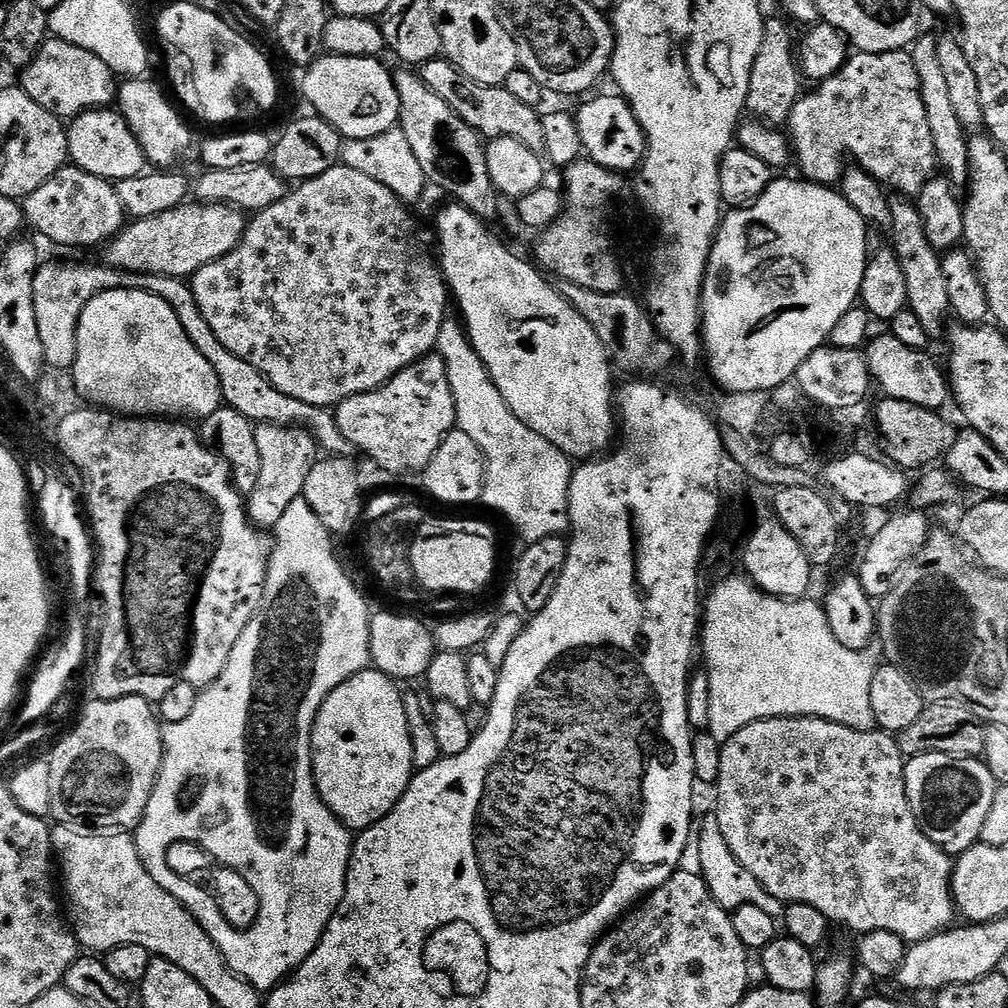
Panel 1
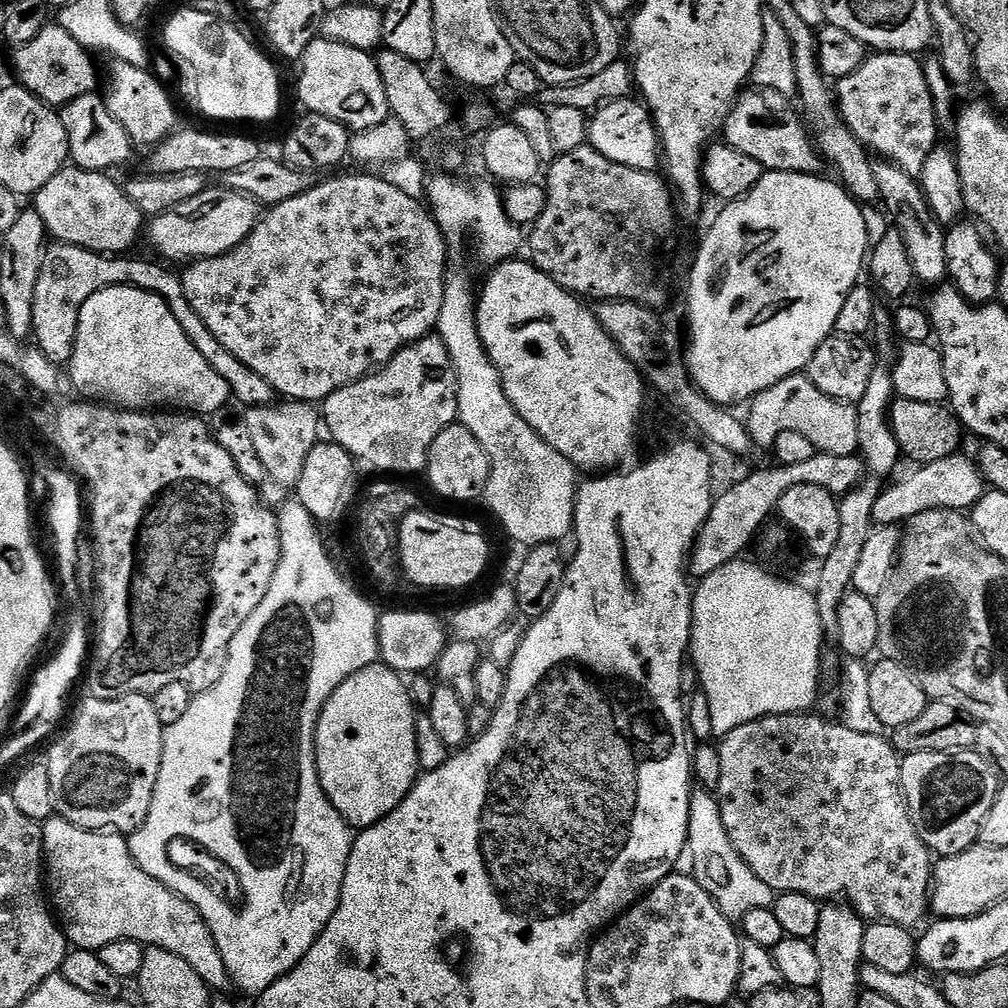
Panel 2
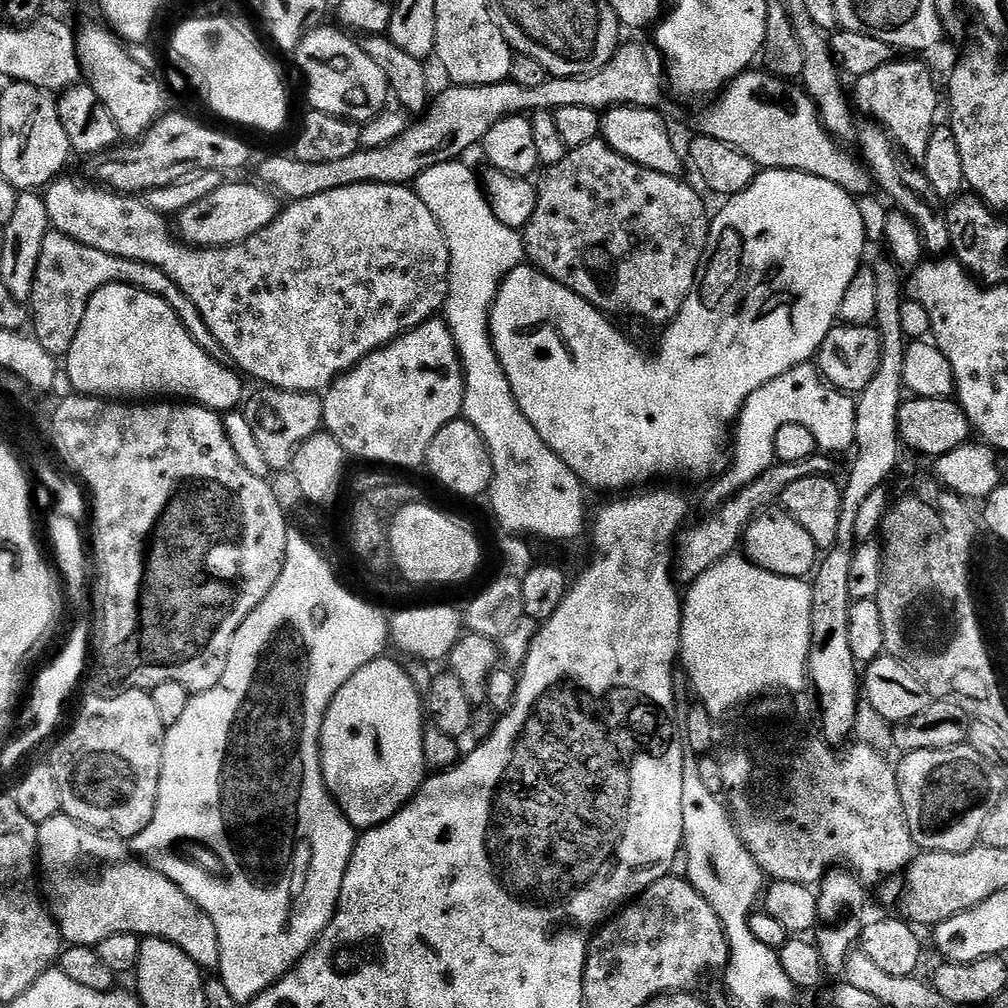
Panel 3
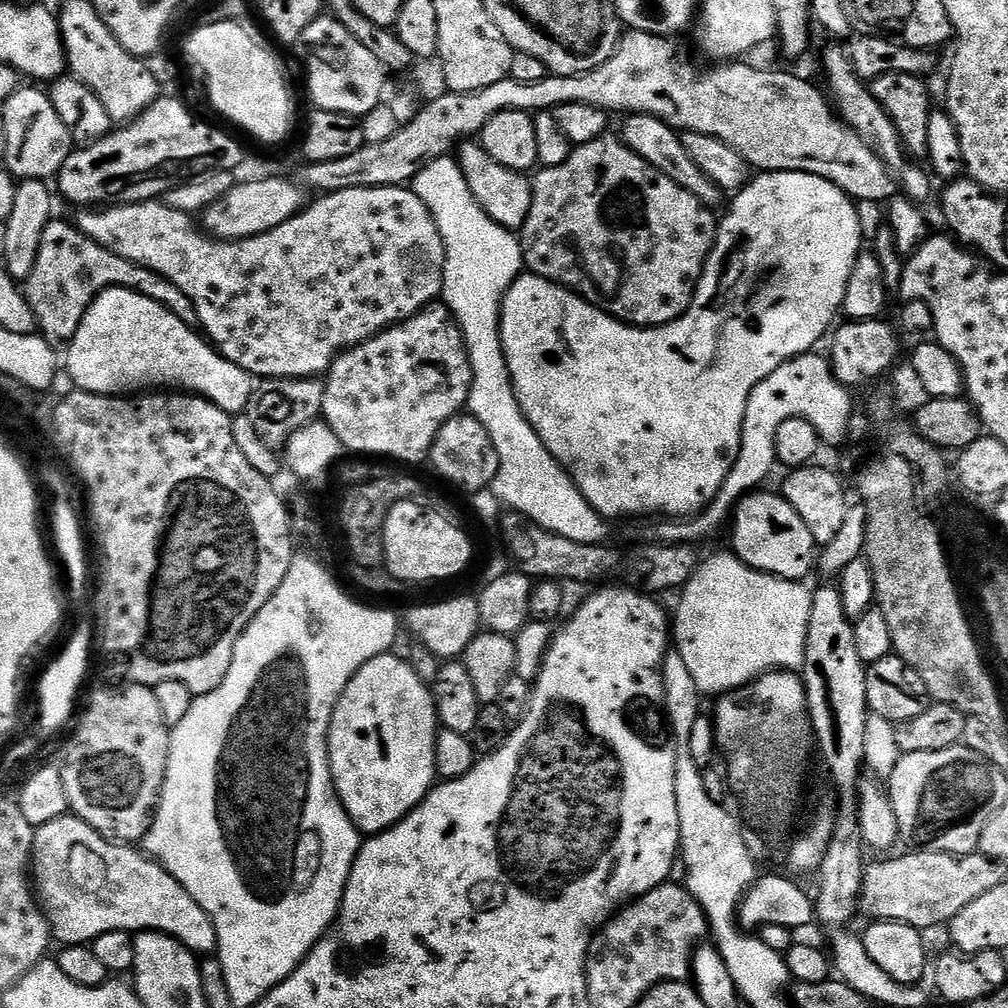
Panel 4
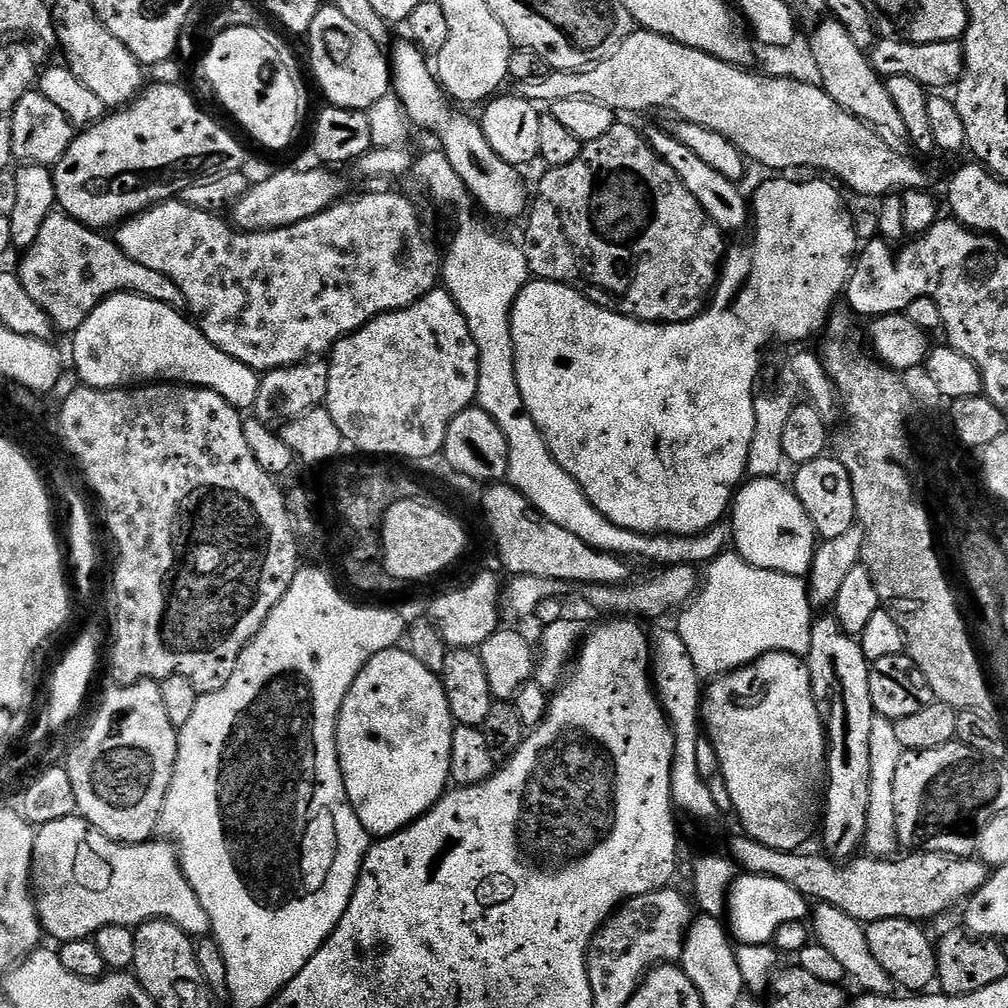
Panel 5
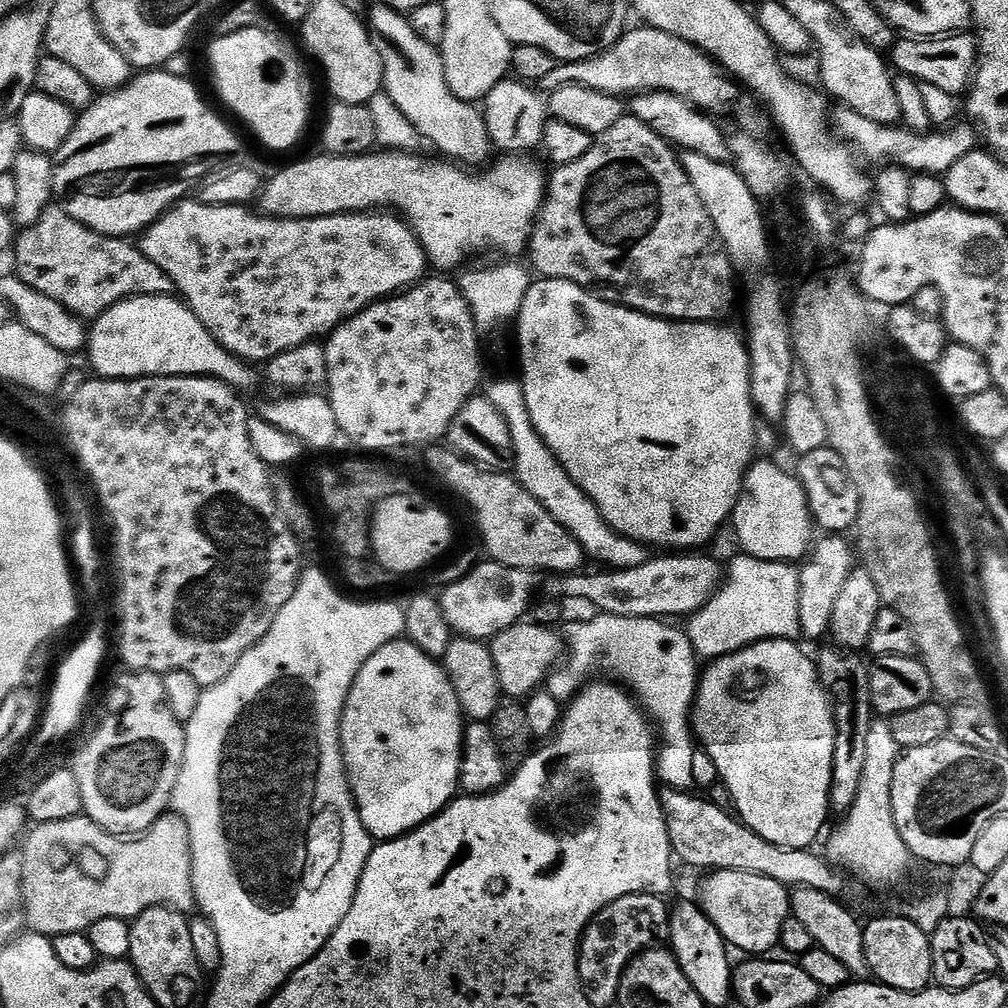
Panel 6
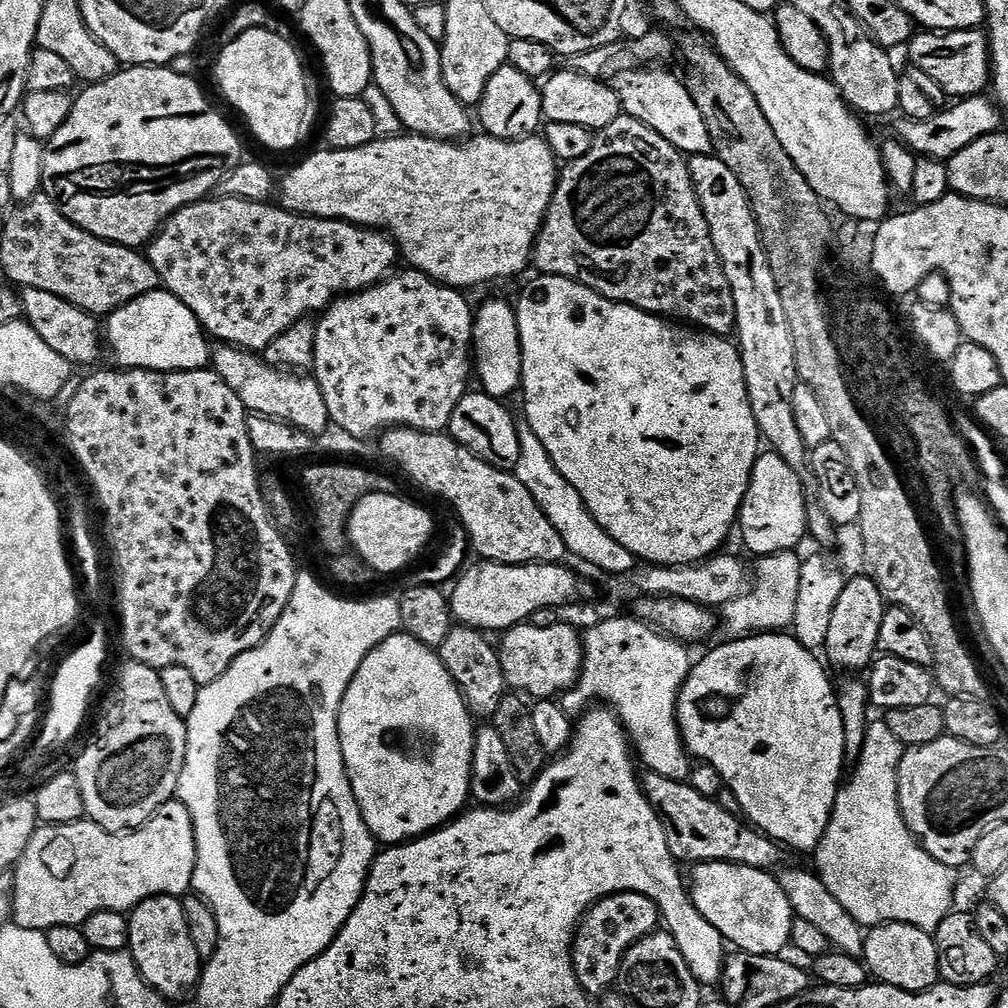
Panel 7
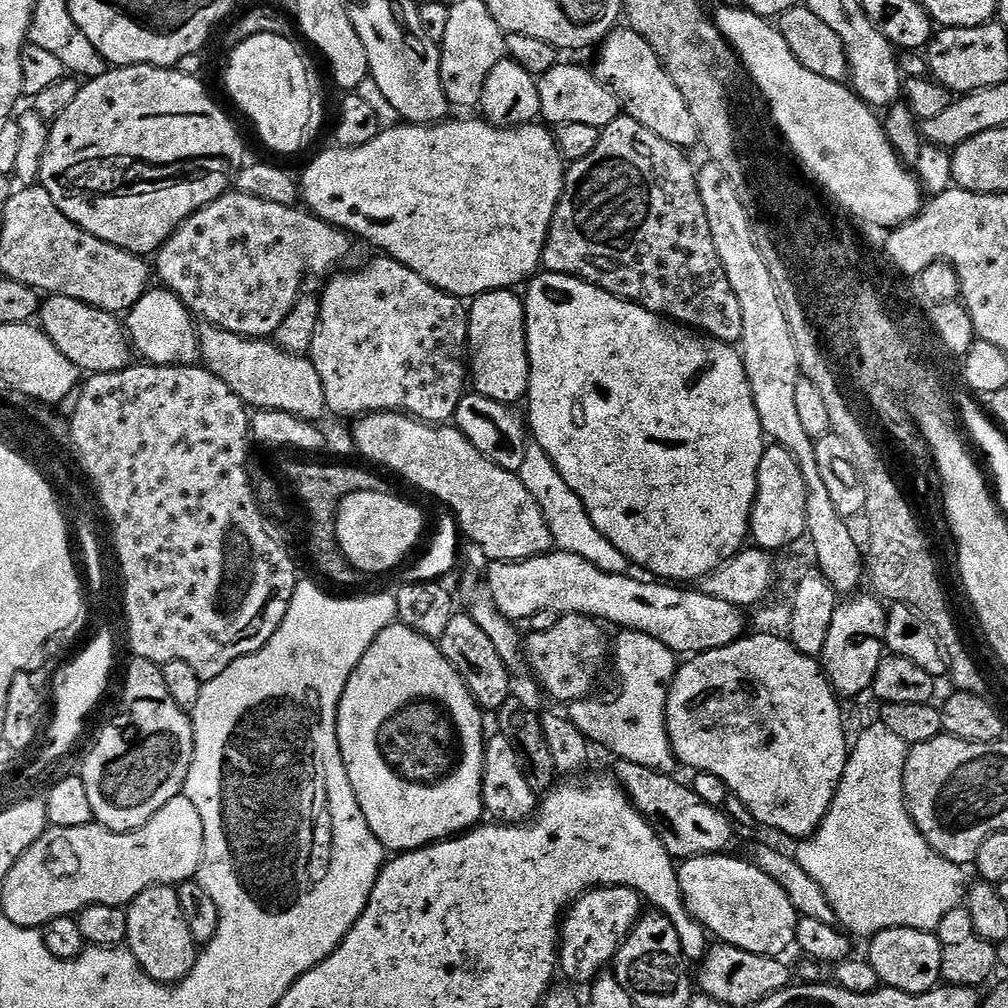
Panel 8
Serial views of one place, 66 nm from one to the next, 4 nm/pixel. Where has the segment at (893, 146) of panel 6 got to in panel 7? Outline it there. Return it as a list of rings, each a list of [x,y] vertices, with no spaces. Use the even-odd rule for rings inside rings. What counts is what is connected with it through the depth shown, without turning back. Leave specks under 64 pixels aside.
[[[991,95],[966,96],[933,111],[932,116],[925,120],[901,119],[895,135],[917,157],[929,156],[946,162],[954,158],[958,150],[966,150],[970,142],[978,142],[978,138],[1001,131],[1000,115],[1002,109]]]

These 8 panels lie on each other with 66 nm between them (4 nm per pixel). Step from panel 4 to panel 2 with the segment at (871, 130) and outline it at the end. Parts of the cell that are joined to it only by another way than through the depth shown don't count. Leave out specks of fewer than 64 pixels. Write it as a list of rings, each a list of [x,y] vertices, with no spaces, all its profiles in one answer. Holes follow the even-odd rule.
[[[879,158],[873,159],[872,169],[878,181],[879,203],[884,204],[885,210],[892,215],[891,223],[902,234],[902,242],[906,242],[906,254],[910,254],[910,266],[914,268],[917,281],[927,286],[943,285],[948,274],[944,241],[946,232],[931,212],[917,177]]]

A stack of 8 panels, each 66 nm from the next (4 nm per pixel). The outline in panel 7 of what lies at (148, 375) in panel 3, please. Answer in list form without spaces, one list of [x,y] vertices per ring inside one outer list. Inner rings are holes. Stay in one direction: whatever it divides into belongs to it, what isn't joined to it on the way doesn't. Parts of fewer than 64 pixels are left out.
[[[157,290],[134,298],[106,320],[106,348],[124,370],[193,372],[210,364],[209,337],[198,318],[174,294]]]

